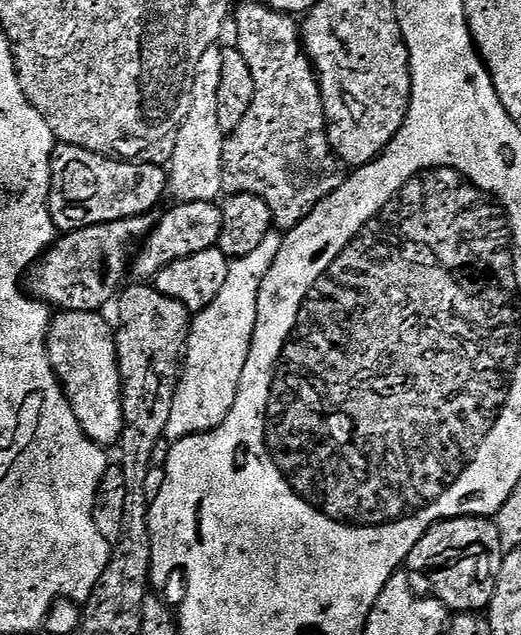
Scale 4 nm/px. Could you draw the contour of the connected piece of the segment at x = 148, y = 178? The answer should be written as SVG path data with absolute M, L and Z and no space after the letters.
M63 143L52 154L52 178L48 188L48 213L61 234L102 223L150 213L166 197L166 173L156 165L140 165L136 159L113 159Z

